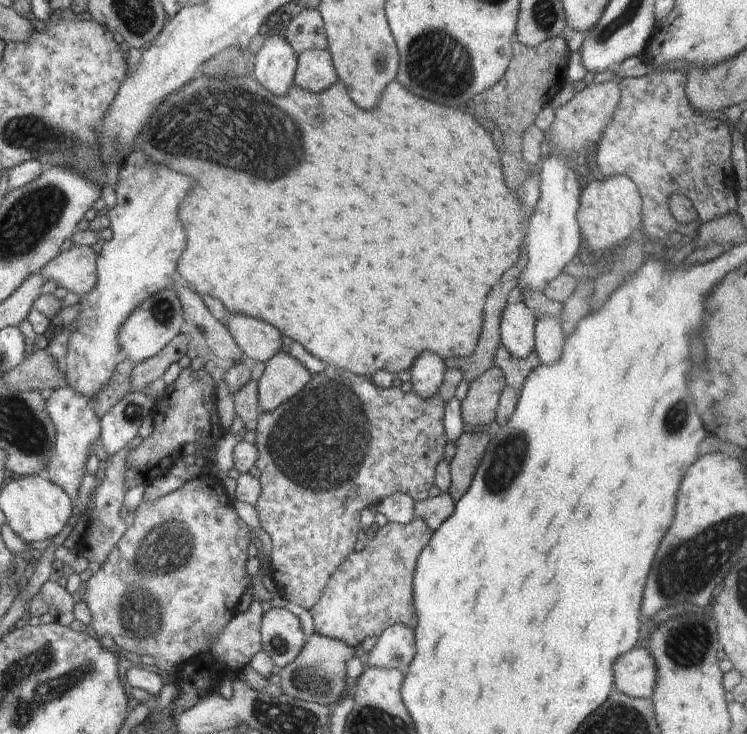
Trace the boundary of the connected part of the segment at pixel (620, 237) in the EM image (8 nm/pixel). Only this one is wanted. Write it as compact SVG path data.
M626 175L605 177L602 181L590 178L581 190L581 199L577 212L577 221L581 230L582 240L597 254L618 250L626 242L632 240L633 232L642 228L641 212L643 200L634 181Z

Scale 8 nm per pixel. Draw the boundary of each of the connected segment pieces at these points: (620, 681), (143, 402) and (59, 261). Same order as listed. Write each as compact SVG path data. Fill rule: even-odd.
M644 645L618 656L613 664L613 681L616 690L625 695L653 698L655 664Z
M142 391L126 393L116 404L100 418L101 433L99 444L111 457L122 450L138 436L138 430L146 416L151 416L155 401Z
M74 245L43 266L41 275L45 283L54 280L58 287L66 288L68 293L83 297L97 283L97 258L98 254L92 247Z

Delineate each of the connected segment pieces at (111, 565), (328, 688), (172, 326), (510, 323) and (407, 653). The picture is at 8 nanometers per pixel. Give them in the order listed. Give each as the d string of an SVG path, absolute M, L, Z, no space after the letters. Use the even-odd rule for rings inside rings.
M202 472L198 477L186 481L182 487L171 492L152 503L141 502L135 510L134 522L126 529L122 538L112 548L106 562L94 572L88 580L88 586L82 592L84 601L90 609L92 621L90 632L98 638L110 636L114 640L115 649L118 652L136 652L136 654L148 654L156 659L156 666L166 675L186 665L189 660L205 652L208 638L217 632L237 613L240 597L251 585L251 576L246 573L246 561L248 560L248 545L253 541L252 529L238 516L232 500L227 495L222 480L212 474Z
M313 633L305 642L298 656L287 664L278 675L281 676L281 688L284 694L321 705L336 704L345 695L346 662L355 656L355 648L335 638Z
M164 289L155 292L143 300L122 324L118 333L118 344L127 354L127 358L138 363L143 360L157 358L159 352L170 342L177 341L184 322L183 308L173 289Z
M509 300L500 323L501 344L511 355L526 358L535 350L536 320L522 300Z
M393 625L380 633L372 650L365 655L365 666L396 669L408 666L414 655L415 631L404 625Z

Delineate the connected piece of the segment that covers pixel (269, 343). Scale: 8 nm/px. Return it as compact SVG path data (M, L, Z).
M227 315L224 321L242 354L265 364L286 341L283 334L270 323L246 315Z

